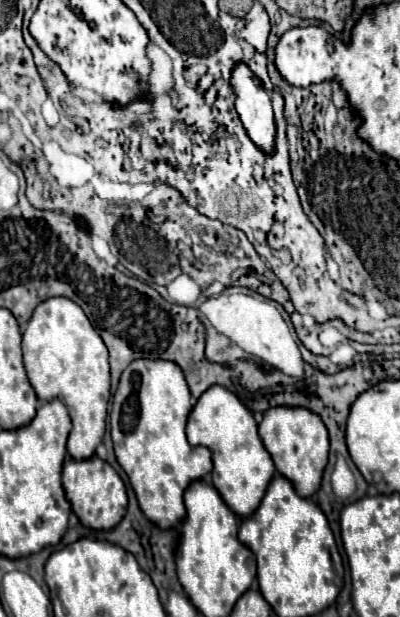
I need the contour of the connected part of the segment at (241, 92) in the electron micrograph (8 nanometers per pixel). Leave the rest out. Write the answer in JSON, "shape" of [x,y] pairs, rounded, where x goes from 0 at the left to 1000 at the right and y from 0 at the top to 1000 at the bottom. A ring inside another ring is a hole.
{"shape":[[[613,104],[588,110],[578,136],[588,146],[588,178],[618,211],[618,220],[663,250],[688,250],[693,207],[678,178],[678,159],[658,136],[648,136],[648,126]]]}

